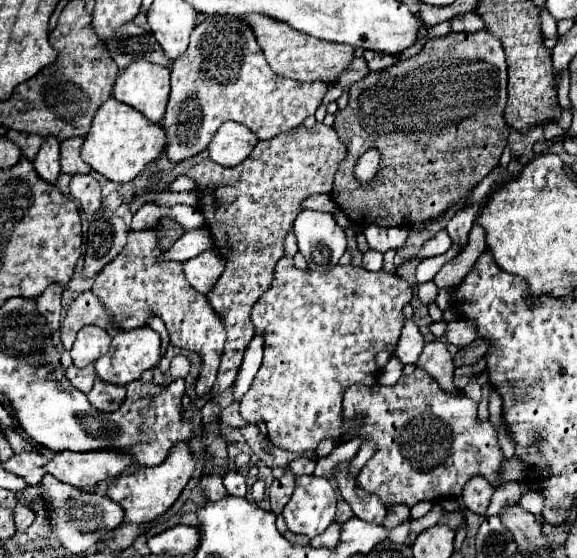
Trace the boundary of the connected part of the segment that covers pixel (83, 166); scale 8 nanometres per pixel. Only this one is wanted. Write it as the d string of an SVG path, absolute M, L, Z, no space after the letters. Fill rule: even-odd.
M82 136L68 138L60 142L60 164L64 174L86 174L92 168L80 158L80 144L84 142Z

